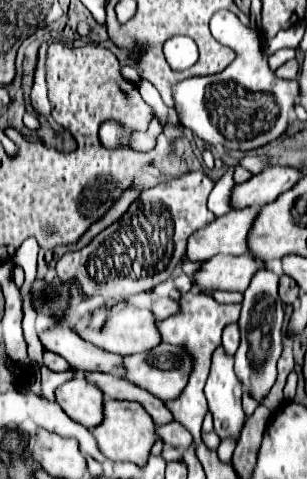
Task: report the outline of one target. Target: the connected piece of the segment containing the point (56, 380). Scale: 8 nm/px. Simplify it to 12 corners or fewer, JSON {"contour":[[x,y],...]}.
{"contour":[[41,366],[43,394],[49,402],[55,402],[55,388],[75,378],[77,374],[49,372]]}

